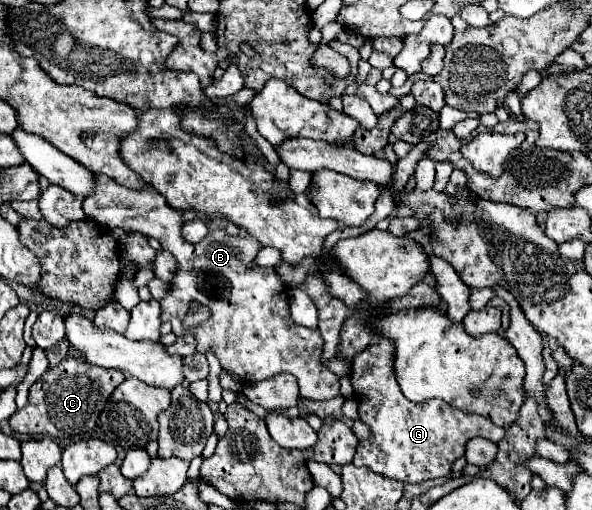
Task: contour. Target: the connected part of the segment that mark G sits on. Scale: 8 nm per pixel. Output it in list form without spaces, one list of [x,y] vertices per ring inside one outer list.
[[[380,339],[352,357],[352,387],[358,399],[360,419],[370,425],[370,437],[360,441],[354,455],[354,465],[368,467],[374,473],[394,477],[402,483],[422,483],[426,479],[444,477],[452,463],[464,455],[464,445],[472,437],[484,437],[498,443],[504,429],[480,415],[468,415],[446,405],[446,401],[430,399],[410,403],[394,377],[394,341]]]

